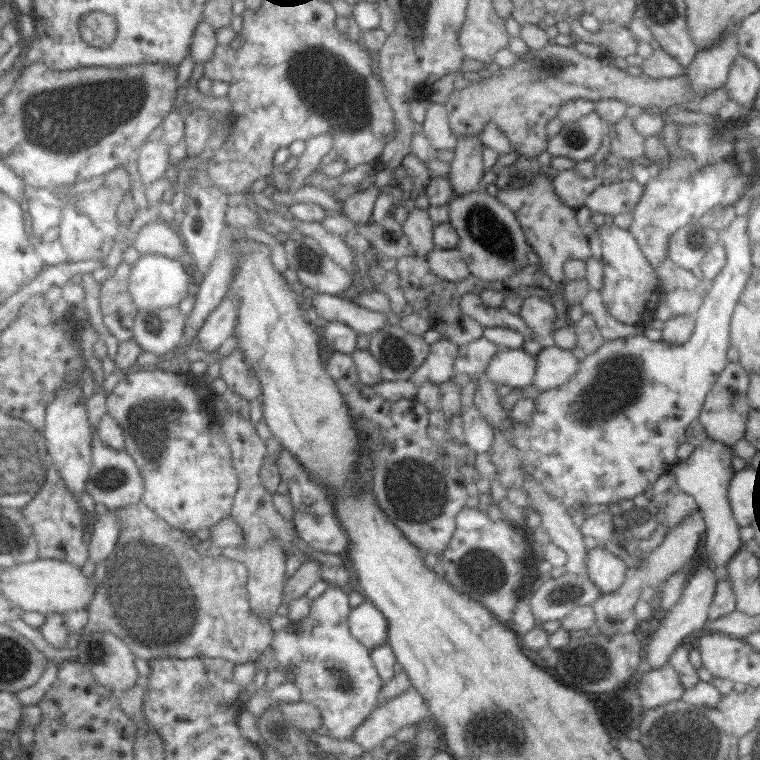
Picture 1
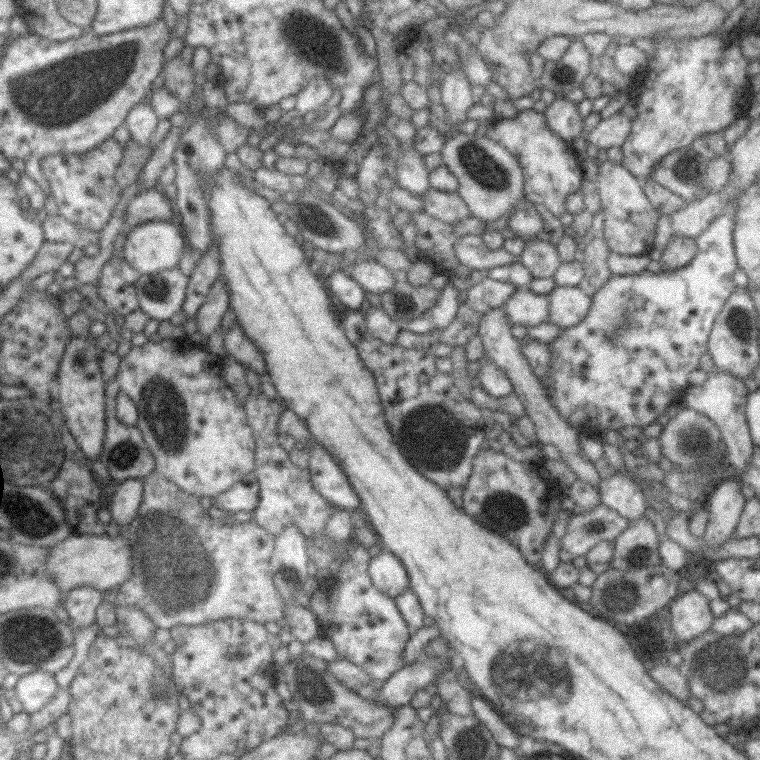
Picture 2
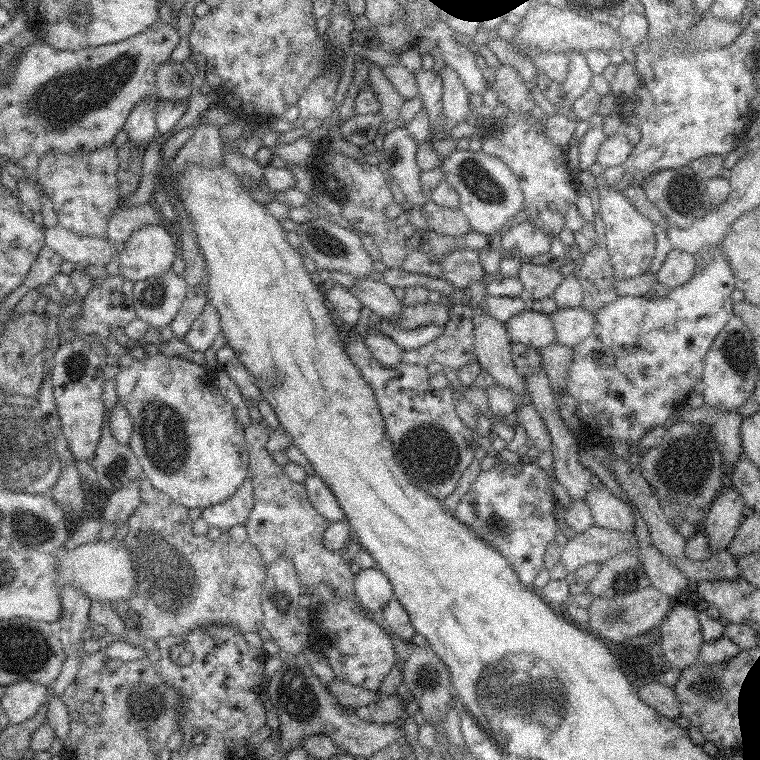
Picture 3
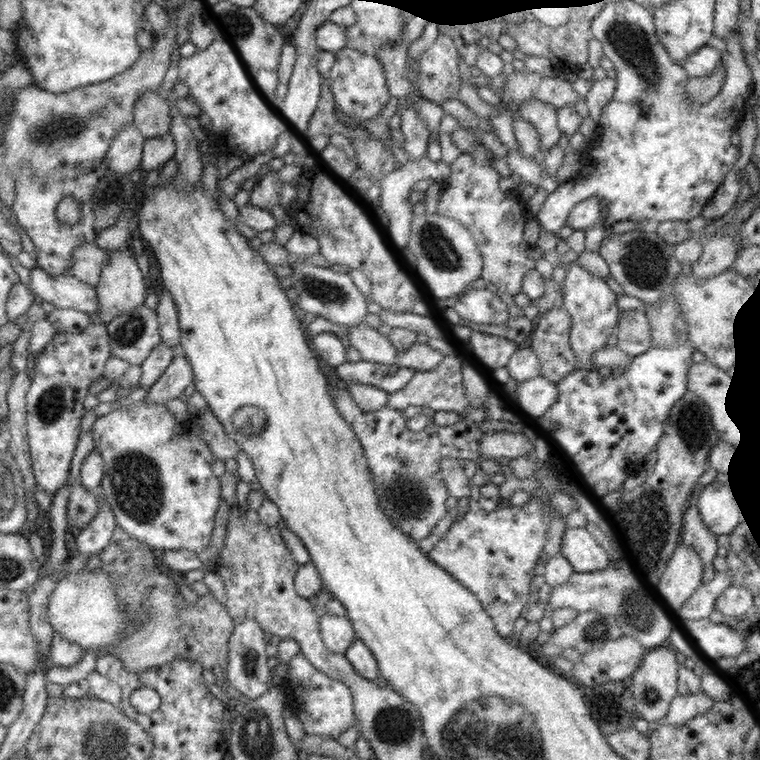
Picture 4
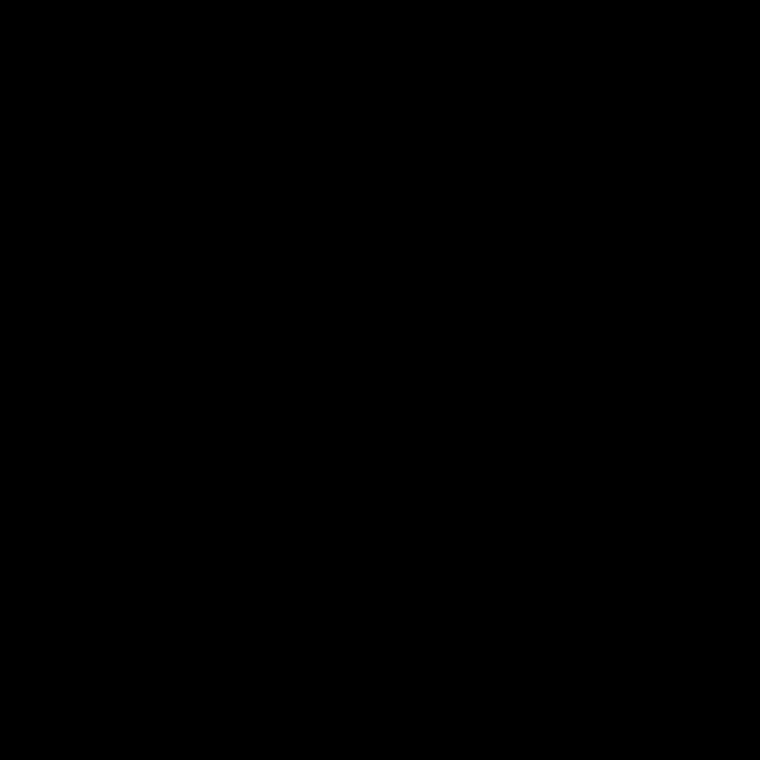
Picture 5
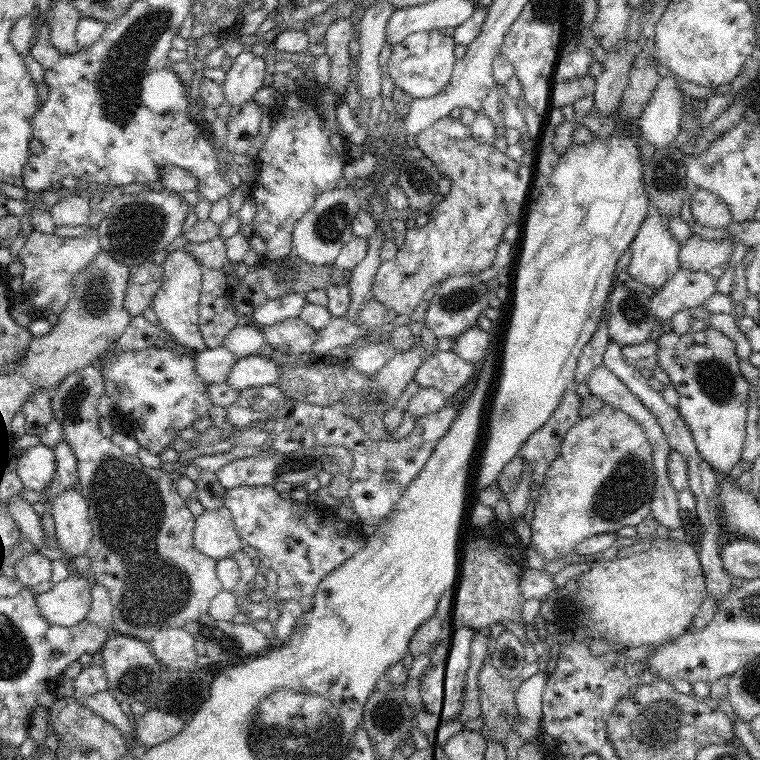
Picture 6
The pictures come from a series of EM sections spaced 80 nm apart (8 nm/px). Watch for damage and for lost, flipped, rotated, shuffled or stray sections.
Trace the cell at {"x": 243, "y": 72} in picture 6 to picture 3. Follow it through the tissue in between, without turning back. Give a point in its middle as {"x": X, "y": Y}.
{"x": 561, "y": 95}

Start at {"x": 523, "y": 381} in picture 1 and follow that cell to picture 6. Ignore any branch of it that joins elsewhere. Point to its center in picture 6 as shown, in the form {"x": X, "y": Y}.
{"x": 256, "y": 371}

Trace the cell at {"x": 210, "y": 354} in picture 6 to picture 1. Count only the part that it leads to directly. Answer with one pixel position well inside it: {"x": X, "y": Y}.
{"x": 555, "y": 366}

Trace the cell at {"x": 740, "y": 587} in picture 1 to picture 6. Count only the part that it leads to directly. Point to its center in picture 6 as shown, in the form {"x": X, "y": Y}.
{"x": 64, "y": 478}

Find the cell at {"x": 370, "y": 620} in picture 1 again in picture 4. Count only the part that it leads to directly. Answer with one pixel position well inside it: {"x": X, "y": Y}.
{"x": 336, "y": 633}

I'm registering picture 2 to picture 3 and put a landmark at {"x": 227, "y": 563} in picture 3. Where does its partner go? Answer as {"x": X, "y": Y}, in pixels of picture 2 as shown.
{"x": 236, "y": 550}

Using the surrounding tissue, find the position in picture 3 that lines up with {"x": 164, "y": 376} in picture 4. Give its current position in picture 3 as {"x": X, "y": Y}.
{"x": 189, "y": 334}

